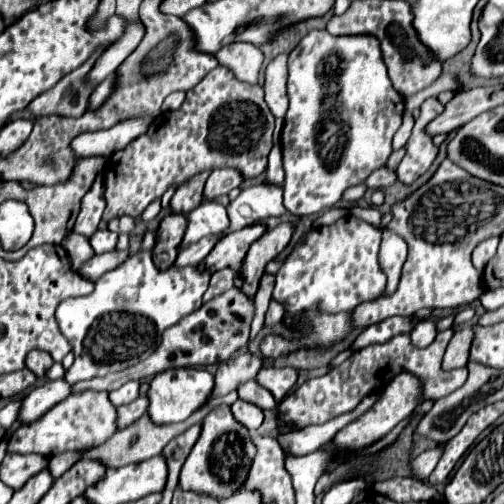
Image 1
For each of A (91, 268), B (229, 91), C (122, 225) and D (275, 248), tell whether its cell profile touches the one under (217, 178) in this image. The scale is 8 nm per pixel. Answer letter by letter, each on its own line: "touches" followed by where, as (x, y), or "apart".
A: apart
B: touches (232, 168)
C: apart
D: apart

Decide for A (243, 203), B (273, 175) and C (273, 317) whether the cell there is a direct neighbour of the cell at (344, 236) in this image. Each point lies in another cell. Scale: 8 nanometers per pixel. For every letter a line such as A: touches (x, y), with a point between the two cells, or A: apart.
A: apart
B: apart
C: touches (283, 307)

